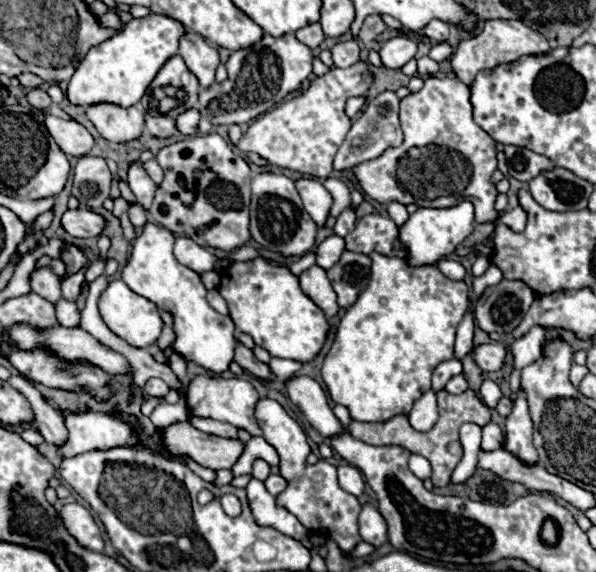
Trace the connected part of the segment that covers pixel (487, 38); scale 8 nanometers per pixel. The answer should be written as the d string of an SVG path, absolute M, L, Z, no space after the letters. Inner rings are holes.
M490 20L490 22L484 24L480 34L476 34L476 36L472 36L472 38L458 44L458 48L454 50L454 54L450 58L450 64L452 64L454 72L456 72L456 76L464 84L470 86L476 72L480 72L480 70L494 68L494 66L498 66L502 62L514 62L520 56L544 54L548 50L550 50L548 40L540 32L534 32L532 28L522 24L520 20Z

